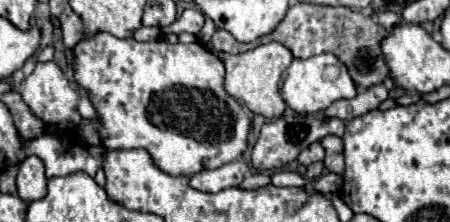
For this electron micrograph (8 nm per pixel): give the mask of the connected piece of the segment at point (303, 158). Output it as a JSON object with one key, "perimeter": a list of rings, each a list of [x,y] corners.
{"perimeter":[[[314,142],[312,146],[308,146],[308,148],[304,148],[304,150],[300,152],[298,162],[304,164],[304,166],[310,166],[310,164],[322,160],[322,158],[324,158],[324,148],[320,146],[320,142]]]}

